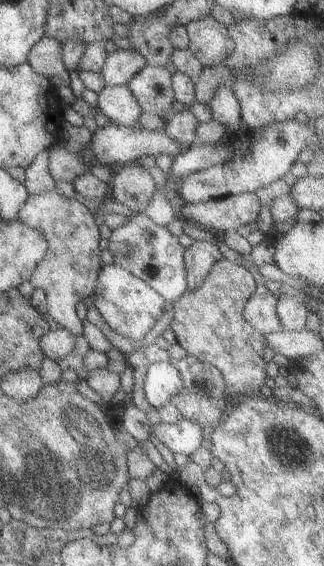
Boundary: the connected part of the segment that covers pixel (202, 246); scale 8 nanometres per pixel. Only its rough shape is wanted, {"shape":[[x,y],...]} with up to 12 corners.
{"shape":[[192,240],[183,251],[186,290],[198,287],[219,249]]}

